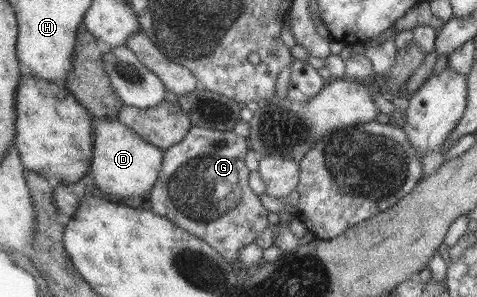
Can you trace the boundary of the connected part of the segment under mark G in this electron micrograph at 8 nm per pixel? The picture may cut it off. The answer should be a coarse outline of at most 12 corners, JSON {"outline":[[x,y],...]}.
{"outline":[[190,126],[150,210],[229,263],[270,228],[246,139]]}

